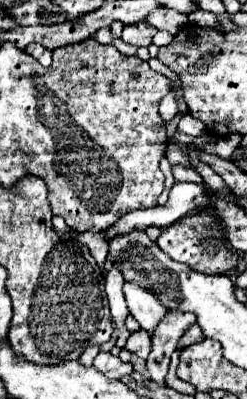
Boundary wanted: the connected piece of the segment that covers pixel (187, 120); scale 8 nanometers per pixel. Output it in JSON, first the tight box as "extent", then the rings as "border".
{"extent":[177,114,207,137],"border":[[[186,114],[182,117],[178,123],[177,130],[193,137],[199,137],[207,133],[206,126],[190,114]]]}

